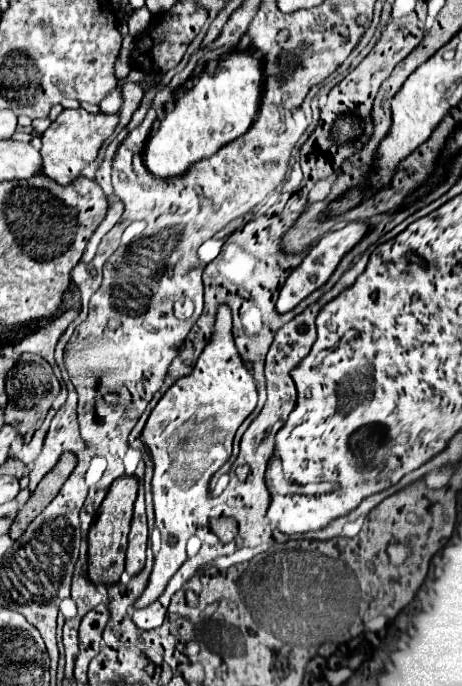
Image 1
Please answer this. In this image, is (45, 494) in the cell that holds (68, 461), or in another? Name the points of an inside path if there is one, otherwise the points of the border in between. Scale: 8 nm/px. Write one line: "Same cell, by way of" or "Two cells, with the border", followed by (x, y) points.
Same cell, by way of (55, 478)

